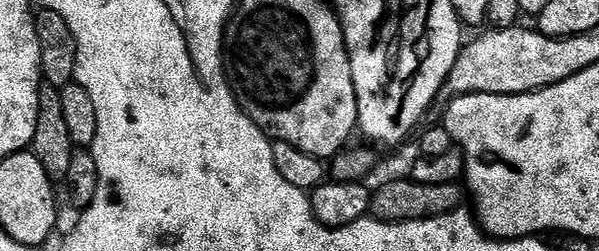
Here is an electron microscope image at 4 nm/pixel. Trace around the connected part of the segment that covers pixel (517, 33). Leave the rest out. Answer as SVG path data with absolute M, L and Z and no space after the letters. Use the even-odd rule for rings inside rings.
M513 27L506 30L492 29L491 31L485 31L481 37L476 37L472 42L465 44L460 50L458 59L454 63L454 67L450 71L450 75L446 79L446 83L440 88L439 100L447 103L454 100L456 97L462 95L470 95L471 93L485 93L486 95L506 95L507 97L516 97L520 93L538 93L541 89L550 87L551 85L557 85L562 83L566 79L570 79L574 75L578 75L578 71L581 67L581 39L580 37L547 37L545 33L537 31L535 28L532 29L520 29L521 27Z

